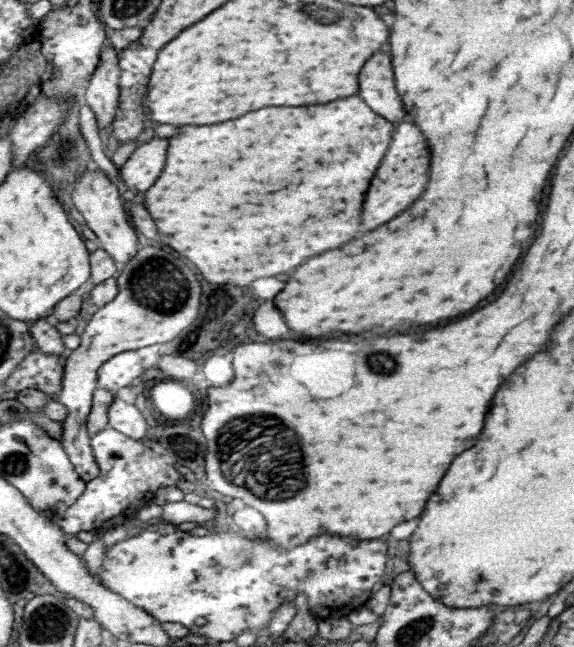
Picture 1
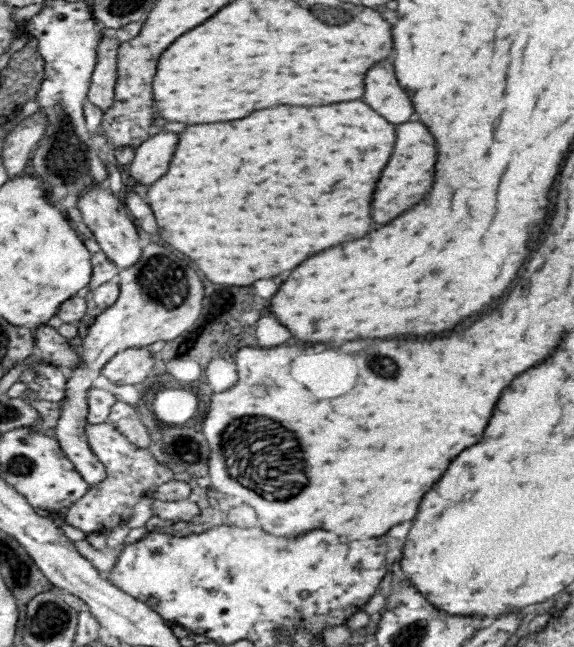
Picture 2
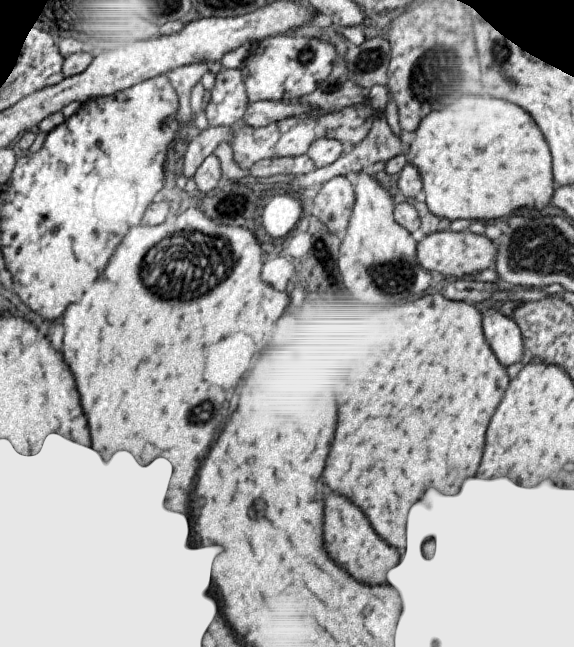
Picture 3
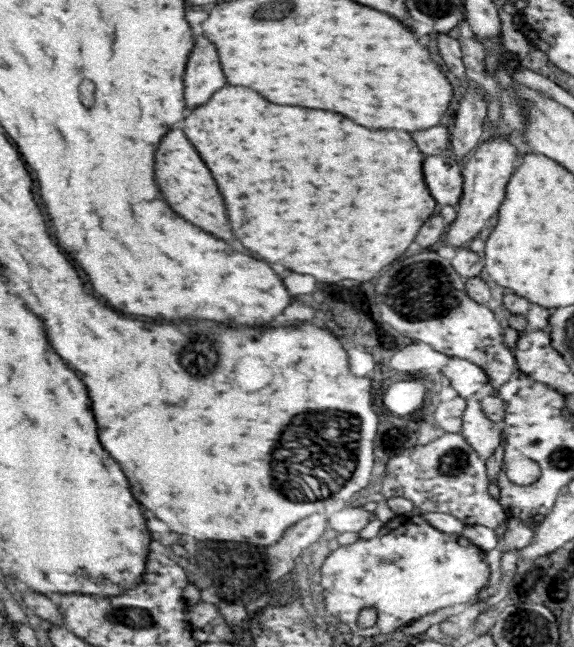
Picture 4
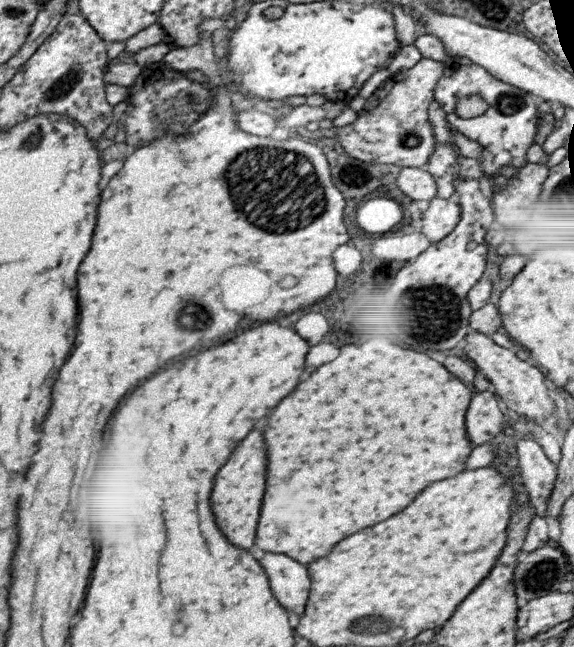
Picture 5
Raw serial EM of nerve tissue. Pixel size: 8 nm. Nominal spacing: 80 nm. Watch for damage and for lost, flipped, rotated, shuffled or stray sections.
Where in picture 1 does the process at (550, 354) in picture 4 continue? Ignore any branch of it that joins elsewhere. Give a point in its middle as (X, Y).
(40, 371)

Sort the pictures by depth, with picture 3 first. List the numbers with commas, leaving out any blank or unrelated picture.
3, 2, 1, 5, 4

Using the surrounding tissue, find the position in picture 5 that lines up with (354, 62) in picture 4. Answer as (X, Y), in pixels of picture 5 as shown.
(441, 548)

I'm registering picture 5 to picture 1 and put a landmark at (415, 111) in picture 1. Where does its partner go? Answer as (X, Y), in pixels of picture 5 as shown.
(240, 565)

